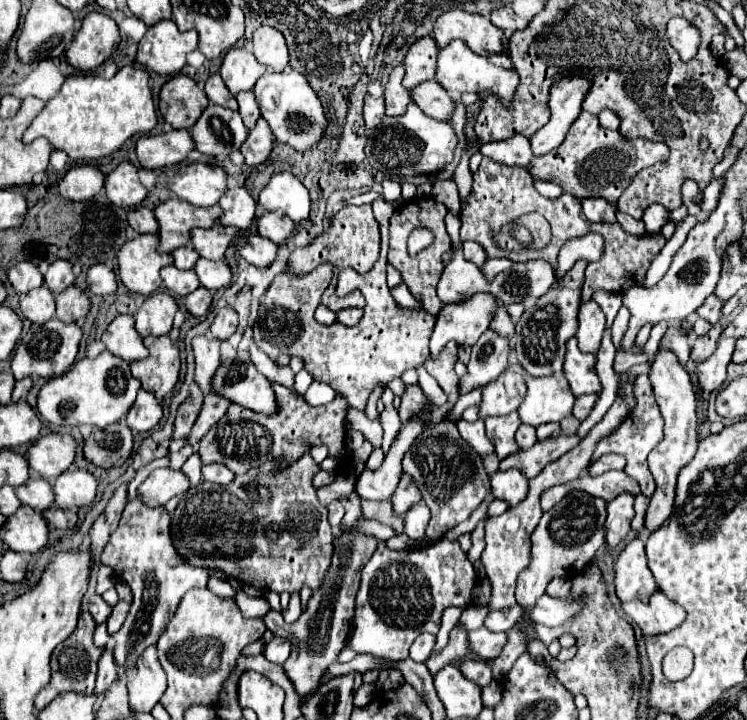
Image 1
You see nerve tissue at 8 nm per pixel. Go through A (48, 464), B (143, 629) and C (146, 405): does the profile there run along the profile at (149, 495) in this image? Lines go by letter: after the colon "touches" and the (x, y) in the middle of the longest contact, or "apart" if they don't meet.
A: apart
B: touches (147, 504)
C: apart

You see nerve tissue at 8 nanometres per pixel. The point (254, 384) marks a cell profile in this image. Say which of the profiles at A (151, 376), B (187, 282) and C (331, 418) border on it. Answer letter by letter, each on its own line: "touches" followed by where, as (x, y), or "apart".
A: apart
B: apart
C: touches (259, 412)

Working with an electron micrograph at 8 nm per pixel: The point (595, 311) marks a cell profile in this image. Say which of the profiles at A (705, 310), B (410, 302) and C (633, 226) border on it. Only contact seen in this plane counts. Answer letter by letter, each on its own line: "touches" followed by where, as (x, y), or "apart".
A: apart
B: apart
C: apart

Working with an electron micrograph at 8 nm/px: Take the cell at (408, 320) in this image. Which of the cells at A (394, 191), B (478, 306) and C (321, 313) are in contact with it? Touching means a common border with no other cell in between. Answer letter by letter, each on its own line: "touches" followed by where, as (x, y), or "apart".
A: touches (387, 201)
B: touches (430, 336)
C: touches (317, 320)

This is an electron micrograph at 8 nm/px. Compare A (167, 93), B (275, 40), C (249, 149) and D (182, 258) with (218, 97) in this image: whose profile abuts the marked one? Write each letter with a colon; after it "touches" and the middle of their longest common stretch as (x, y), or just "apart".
A: touches (205, 94)
B: apart
C: apart
D: apart

